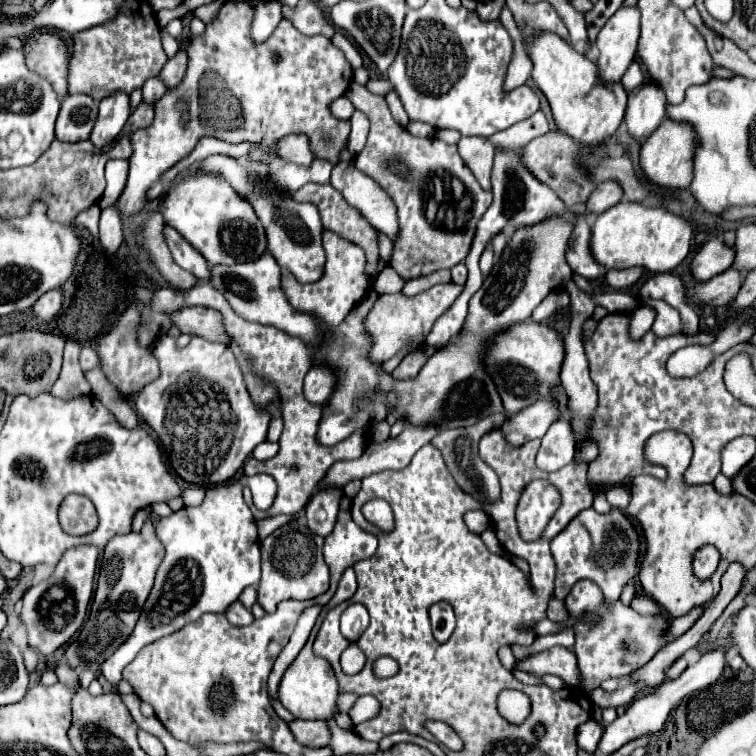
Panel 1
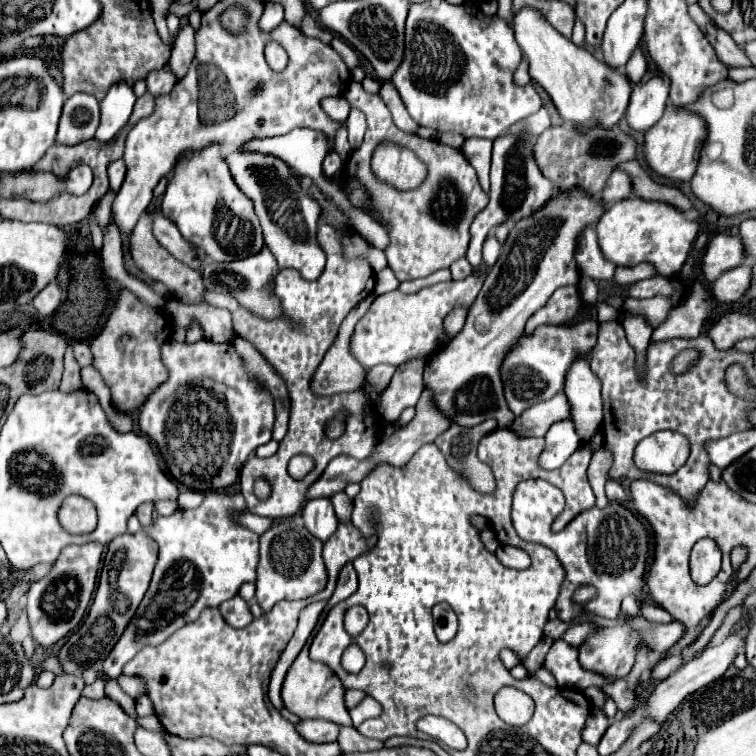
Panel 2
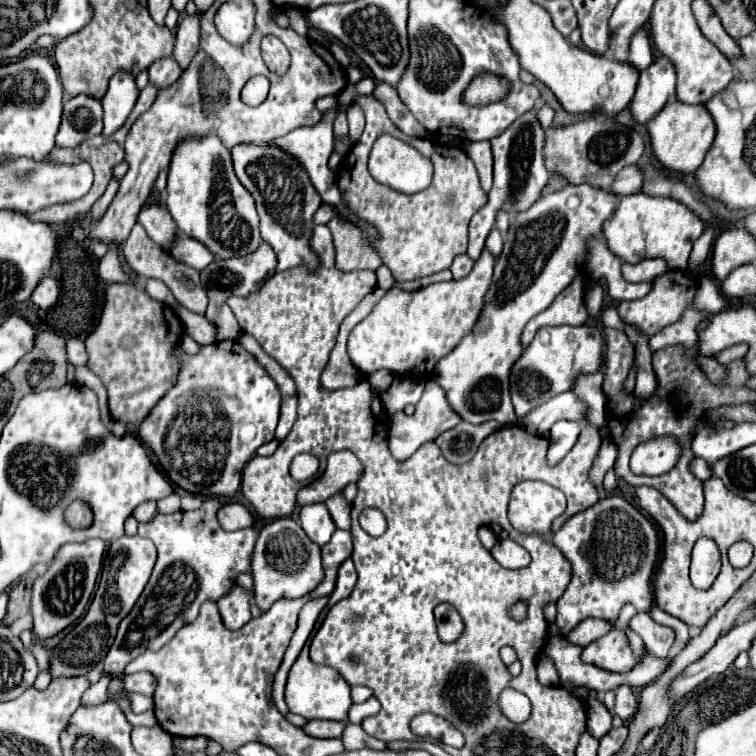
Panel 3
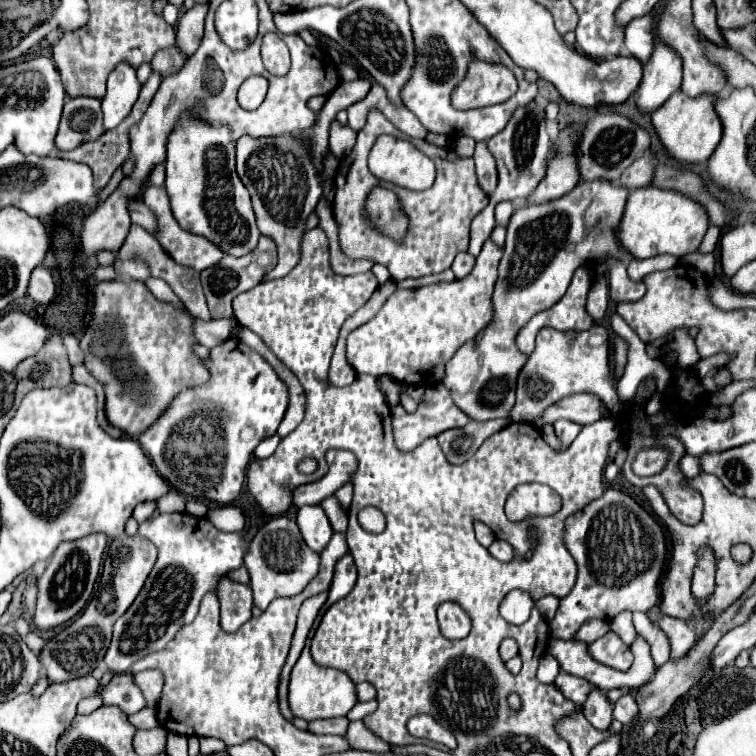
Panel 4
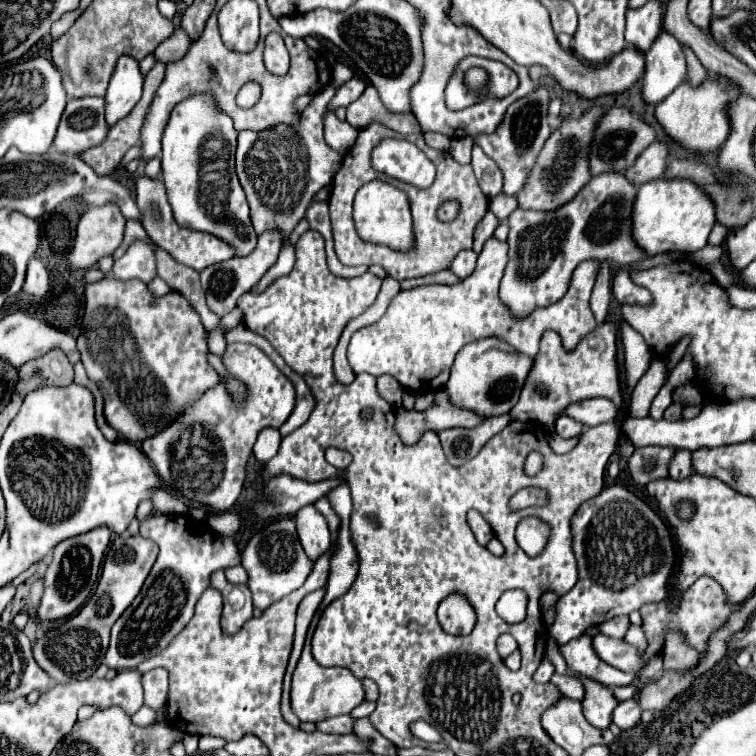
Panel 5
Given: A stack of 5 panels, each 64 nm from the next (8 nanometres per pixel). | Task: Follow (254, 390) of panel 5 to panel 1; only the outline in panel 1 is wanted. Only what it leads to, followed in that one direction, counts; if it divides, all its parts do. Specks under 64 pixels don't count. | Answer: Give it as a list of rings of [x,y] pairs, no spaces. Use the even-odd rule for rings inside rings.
[[[162,336],[154,340],[148,350],[152,352],[152,356],[156,356],[160,364],[160,376],[152,384],[146,384],[144,388],[140,388],[140,392],[136,392],[134,406],[144,422],[158,434],[164,446],[164,454],[168,456],[174,472],[196,486],[222,484],[234,478],[236,472],[244,466],[246,458],[252,454],[252,450],[266,440],[270,422],[268,412],[252,404],[234,352],[226,344],[214,344],[200,336],[194,336],[190,344],[182,350],[176,350],[170,336]]]

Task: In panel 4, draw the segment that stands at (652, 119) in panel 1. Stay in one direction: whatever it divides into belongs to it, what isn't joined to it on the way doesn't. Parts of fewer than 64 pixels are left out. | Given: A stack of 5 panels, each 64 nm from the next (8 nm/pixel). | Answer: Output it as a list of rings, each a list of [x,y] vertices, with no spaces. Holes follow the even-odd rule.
[[[658,42],[652,58],[644,64],[644,76],[636,90],[636,106],[644,114],[660,108],[678,88],[682,80],[682,60],[668,46]]]

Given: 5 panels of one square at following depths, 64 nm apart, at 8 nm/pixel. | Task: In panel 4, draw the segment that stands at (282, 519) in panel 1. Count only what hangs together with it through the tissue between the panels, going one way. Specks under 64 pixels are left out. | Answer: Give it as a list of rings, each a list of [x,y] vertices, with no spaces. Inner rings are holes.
[[[216,506],[208,512],[208,518],[222,532],[240,532],[246,524],[246,518],[238,506]]]

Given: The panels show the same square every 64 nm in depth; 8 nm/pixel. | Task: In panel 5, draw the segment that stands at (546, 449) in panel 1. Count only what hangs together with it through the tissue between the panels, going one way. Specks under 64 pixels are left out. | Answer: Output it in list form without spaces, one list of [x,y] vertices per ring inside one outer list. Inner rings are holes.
[[[562,416],[556,420],[556,432],[562,436],[562,438],[574,438],[578,434],[582,434],[584,430],[584,424],[568,418],[568,416]]]

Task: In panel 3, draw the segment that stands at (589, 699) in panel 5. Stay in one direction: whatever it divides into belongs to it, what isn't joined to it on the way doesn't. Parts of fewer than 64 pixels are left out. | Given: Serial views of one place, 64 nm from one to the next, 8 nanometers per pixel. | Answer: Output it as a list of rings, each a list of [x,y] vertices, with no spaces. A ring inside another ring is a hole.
[[[588,700],[588,732],[592,732],[592,736],[596,736],[596,740],[600,740],[610,728],[612,728],[612,714],[606,710],[606,706],[600,700]]]

